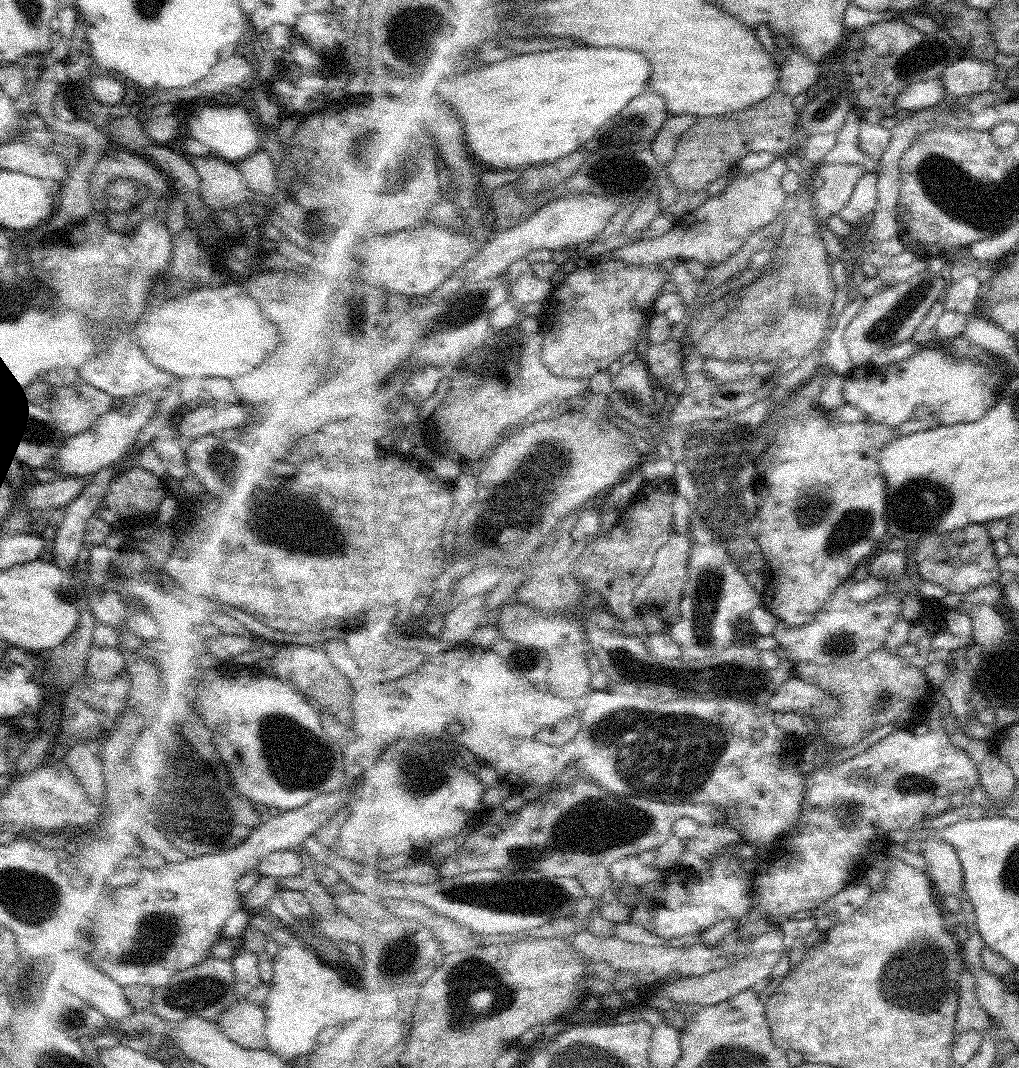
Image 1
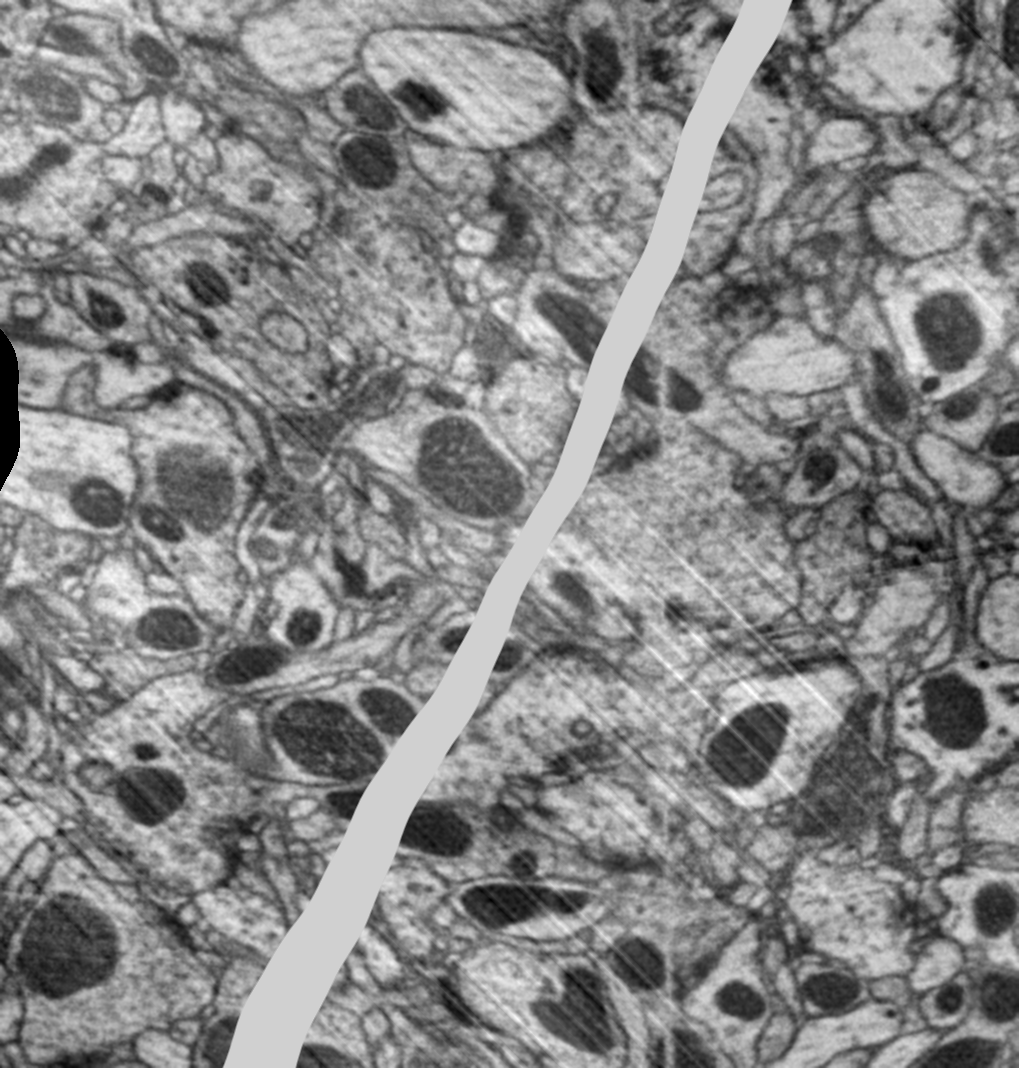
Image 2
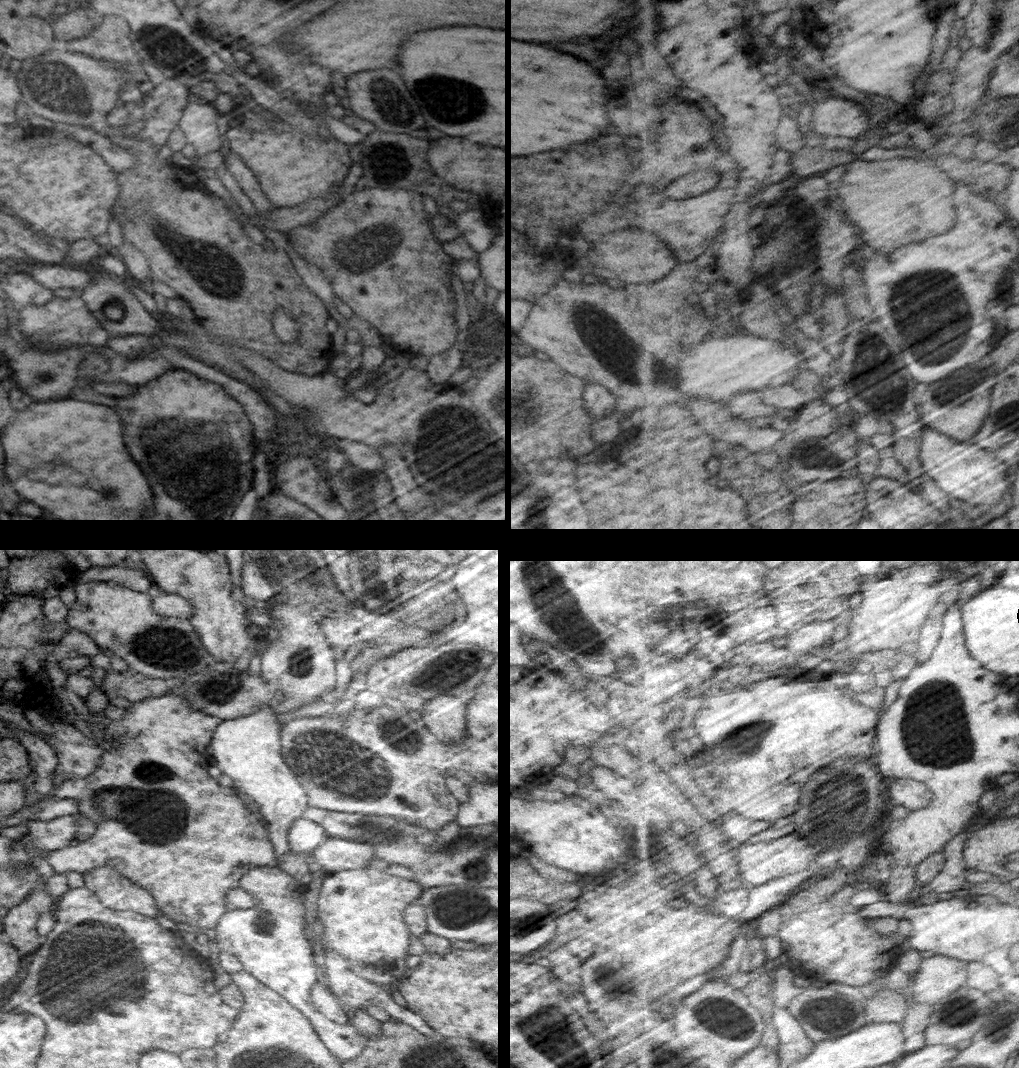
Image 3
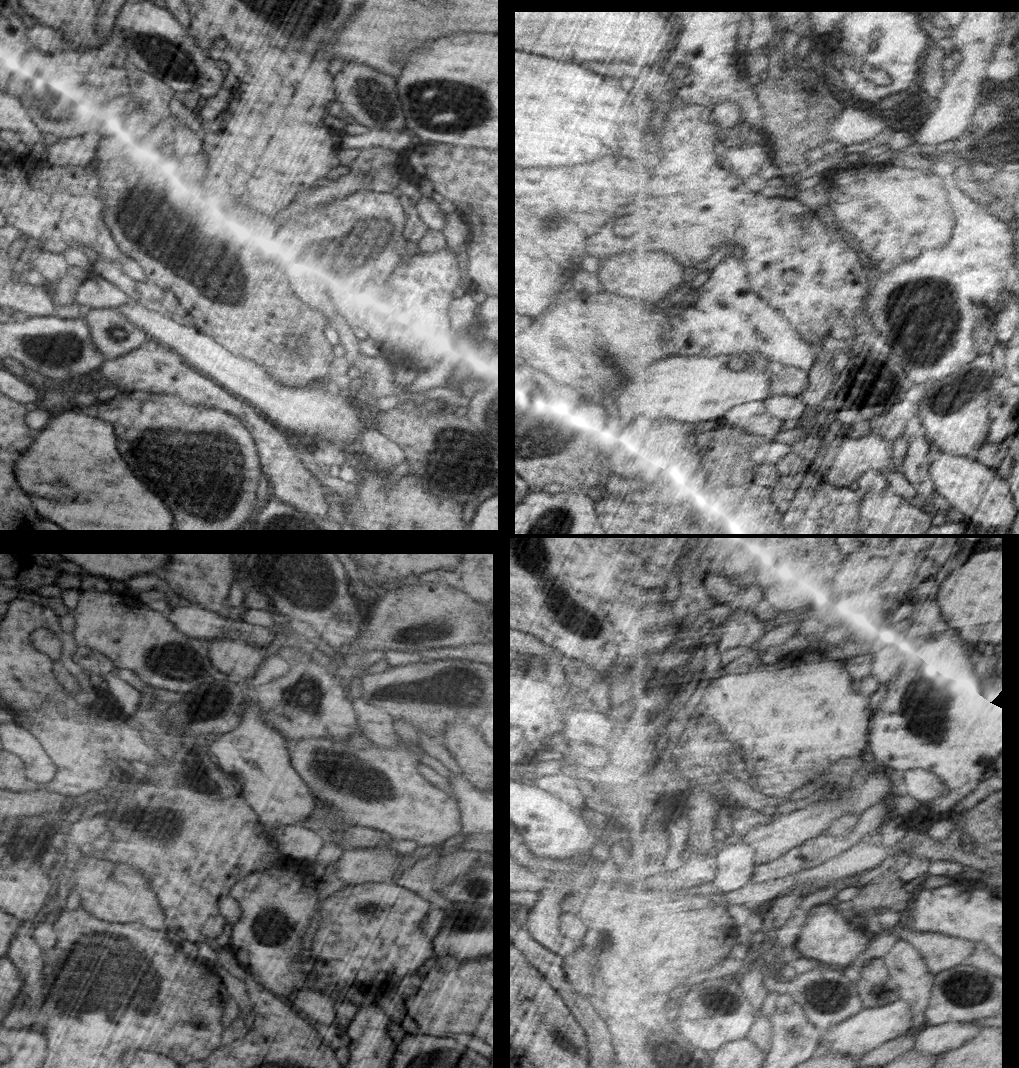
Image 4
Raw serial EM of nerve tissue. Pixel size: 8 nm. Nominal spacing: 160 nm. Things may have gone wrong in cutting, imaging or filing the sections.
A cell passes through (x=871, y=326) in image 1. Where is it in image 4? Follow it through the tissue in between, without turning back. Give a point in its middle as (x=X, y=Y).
(x=112, y=334)

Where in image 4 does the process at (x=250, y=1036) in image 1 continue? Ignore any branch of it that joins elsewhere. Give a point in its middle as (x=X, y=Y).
(x=736, y=1067)

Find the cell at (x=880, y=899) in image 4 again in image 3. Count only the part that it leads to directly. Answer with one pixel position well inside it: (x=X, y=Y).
(x=903, y=883)

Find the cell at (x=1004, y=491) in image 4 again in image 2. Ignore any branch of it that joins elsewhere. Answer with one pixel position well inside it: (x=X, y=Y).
(x=964, y=478)

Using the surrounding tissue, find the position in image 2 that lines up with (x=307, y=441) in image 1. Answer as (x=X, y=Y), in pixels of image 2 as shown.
(x=726, y=442)

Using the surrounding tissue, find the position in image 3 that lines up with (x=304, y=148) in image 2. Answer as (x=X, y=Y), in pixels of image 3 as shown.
(x=322, y=144)

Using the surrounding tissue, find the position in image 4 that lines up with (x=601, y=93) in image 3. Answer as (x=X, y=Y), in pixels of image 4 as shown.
(x=594, y=104)

